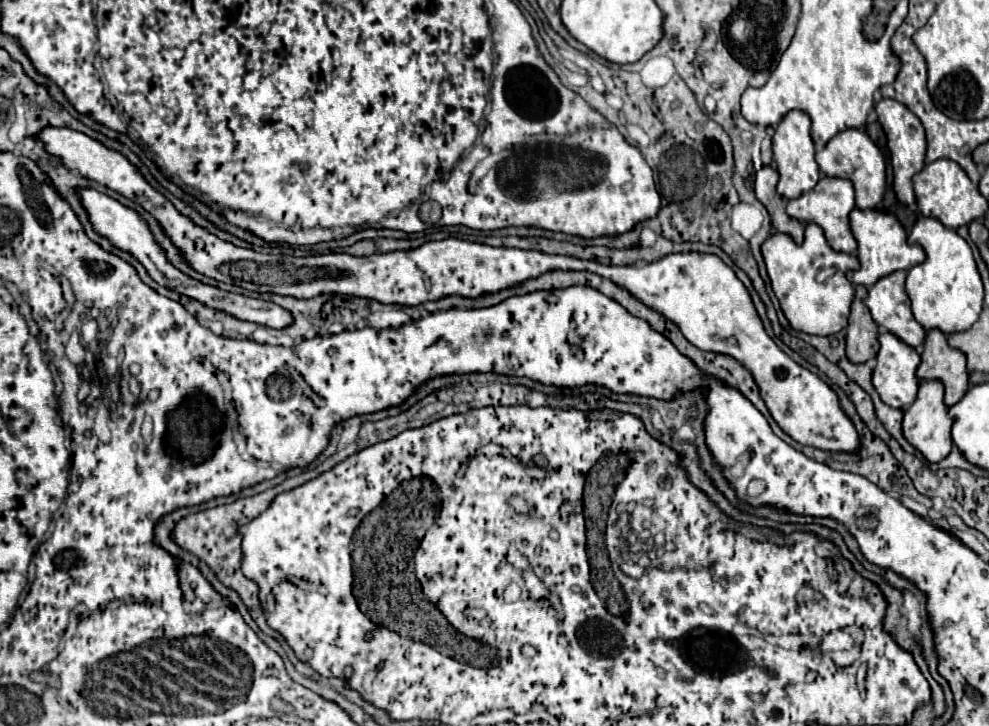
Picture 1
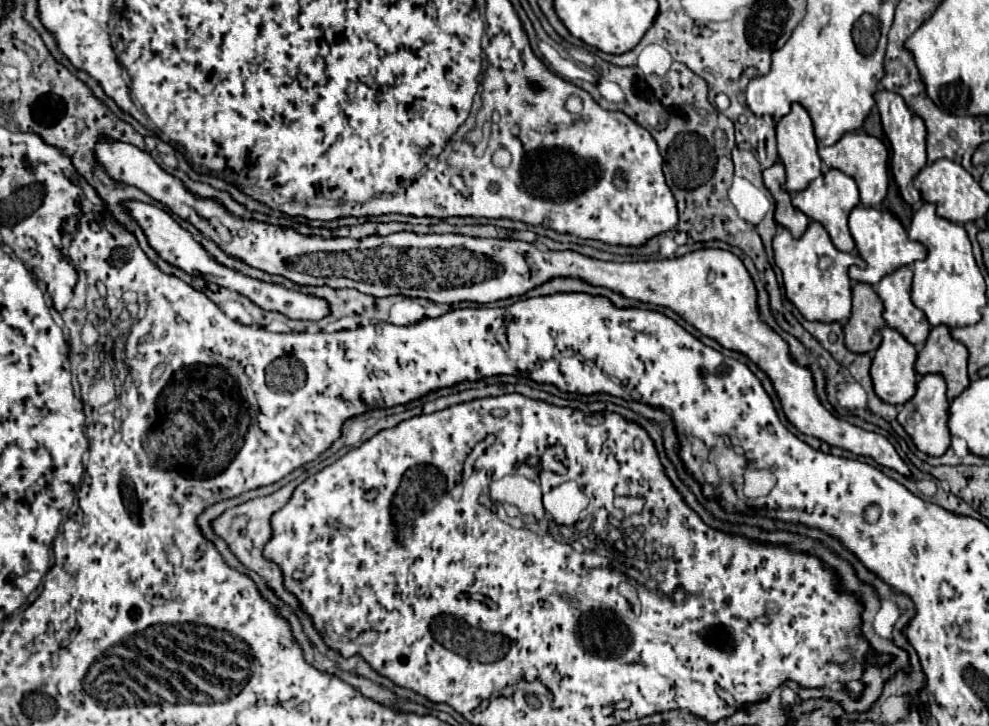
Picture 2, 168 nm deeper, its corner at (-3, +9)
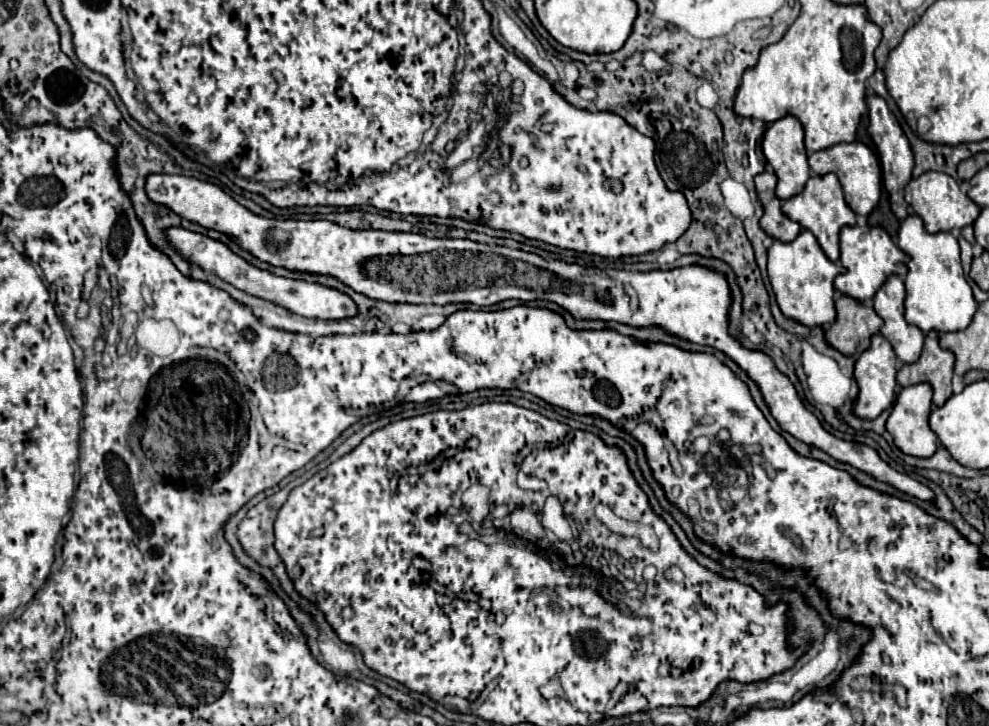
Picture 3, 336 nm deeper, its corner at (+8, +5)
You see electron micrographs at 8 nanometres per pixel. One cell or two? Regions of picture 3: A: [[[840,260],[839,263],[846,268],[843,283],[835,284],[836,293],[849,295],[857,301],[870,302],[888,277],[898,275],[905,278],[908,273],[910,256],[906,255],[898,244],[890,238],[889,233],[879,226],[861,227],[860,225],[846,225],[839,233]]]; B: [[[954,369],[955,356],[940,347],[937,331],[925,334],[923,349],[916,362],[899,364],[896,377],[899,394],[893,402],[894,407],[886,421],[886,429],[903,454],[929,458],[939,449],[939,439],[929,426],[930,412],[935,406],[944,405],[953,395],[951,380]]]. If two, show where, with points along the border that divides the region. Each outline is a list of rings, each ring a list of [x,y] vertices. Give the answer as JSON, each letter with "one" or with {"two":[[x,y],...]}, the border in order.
{"A":"one","B":{"two":[[899,388],[916,382],[926,382],[932,389],[932,404],[934,406]]}}

